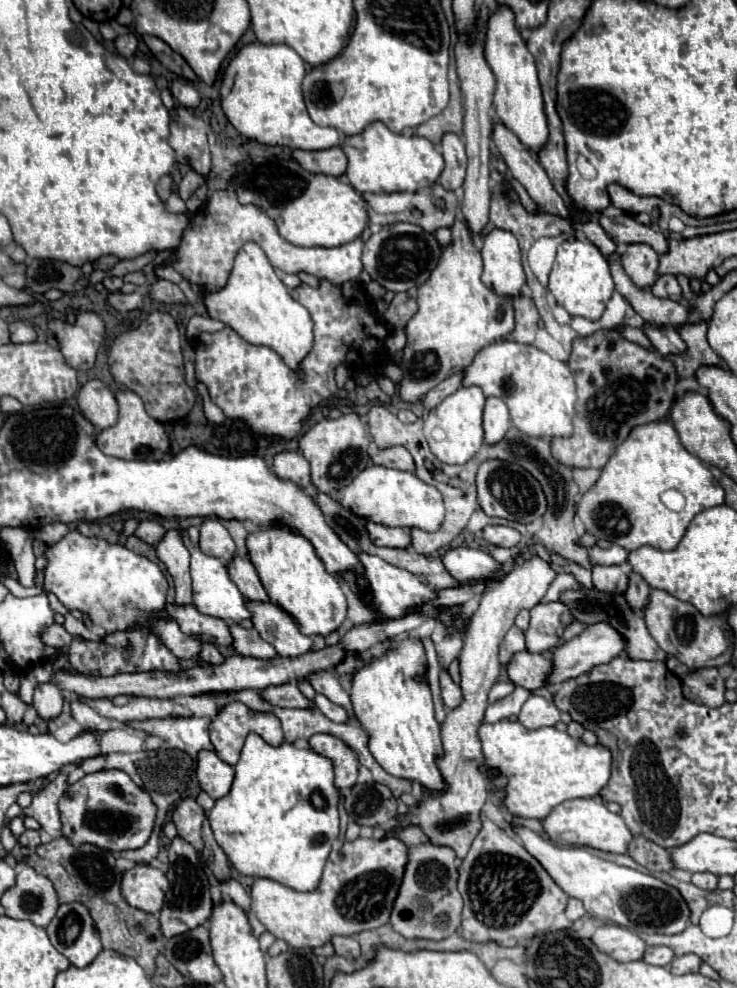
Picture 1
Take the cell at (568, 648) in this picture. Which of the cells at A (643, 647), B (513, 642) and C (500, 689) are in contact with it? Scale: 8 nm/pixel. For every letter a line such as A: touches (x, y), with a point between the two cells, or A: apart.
A: touches (614, 630)
B: apart
C: apart

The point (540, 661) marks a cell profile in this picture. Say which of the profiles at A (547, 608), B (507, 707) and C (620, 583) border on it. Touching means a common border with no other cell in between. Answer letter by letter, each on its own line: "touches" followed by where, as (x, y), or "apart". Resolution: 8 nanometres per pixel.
A: touches (536, 652)
B: touches (524, 687)
C: apart

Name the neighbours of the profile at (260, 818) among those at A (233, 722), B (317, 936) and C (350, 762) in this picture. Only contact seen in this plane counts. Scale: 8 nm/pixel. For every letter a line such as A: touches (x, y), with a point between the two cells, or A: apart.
A: touches (261, 737)
B: touches (292, 887)
C: touches (331, 761)

